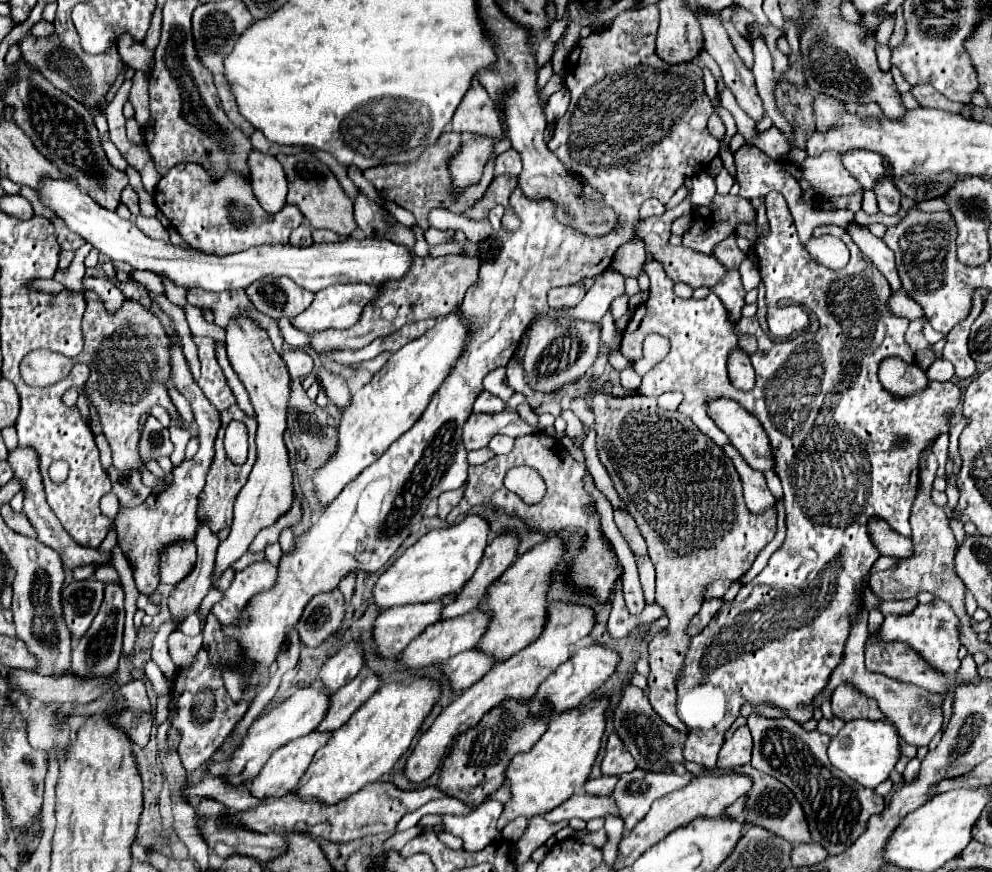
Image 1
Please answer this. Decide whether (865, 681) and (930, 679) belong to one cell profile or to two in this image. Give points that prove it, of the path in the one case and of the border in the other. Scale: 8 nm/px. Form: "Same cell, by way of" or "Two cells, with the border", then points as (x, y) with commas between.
Two cells, with the border (868, 627), (866, 647), (864, 647), (864, 661), (867, 670), (903, 681), (904, 683), (914, 684), (916, 687), (921, 687), (934, 693), (946, 693)

